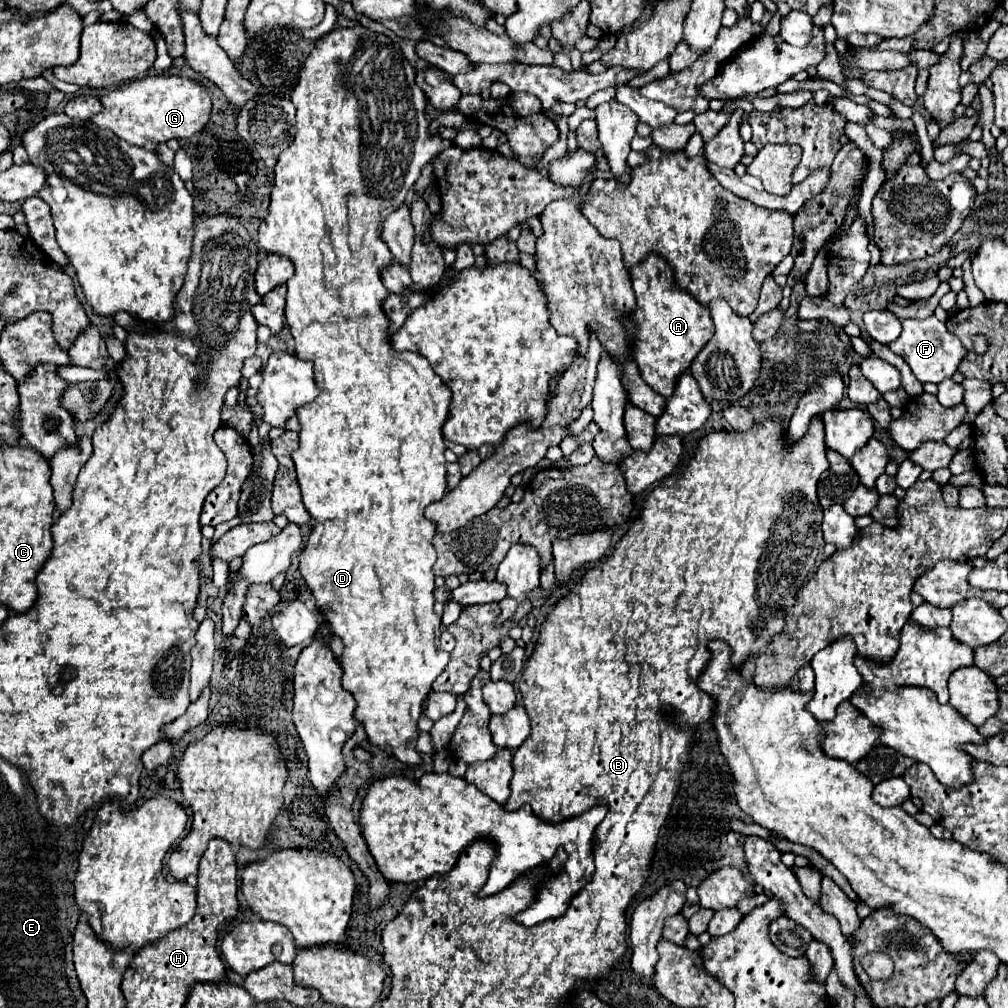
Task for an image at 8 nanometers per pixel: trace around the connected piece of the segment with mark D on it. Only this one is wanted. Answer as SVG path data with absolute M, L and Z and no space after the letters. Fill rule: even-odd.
M362 25L354 27L338 27L332 29L330 33L322 35L316 43L314 49L310 51L308 59L304 61L304 67L300 71L298 85L292 91L290 101L296 107L296 135L294 141L290 143L288 149L284 149L278 157L276 163L276 179L274 179L274 189L270 193L270 207L268 207L268 217L262 221L260 231L258 231L258 247L266 253L278 253L286 255L294 267L296 273L286 283L286 304L285 318L290 325L292 337L294 337L294 353L302 361L314 361L314 379L320 387L320 395L298 409L298 419L302 425L300 431L300 447L292 453L294 467L298 473L298 483L302 489L302 501L308 513L318 521L308 537L308 543L302 551L300 559L300 573L306 581L306 585L312 589L312 595L316 599L318 609L326 613L326 621L342 641L344 641L344 653L340 659L340 665L344 669L342 685L354 695L356 699L356 719L364 723L364 729L368 733L368 739L382 747L384 751L392 753L396 759L404 763L420 763L420 755L416 753L416 737L418 737L418 727L416 721L422 713L422 701L432 689L432 681L436 675L444 671L444 665L450 659L450 653L444 653L440 647L440 633L442 633L442 621L434 613L434 573L432 565L436 561L436 551L432 545L432 539L436 535L434 523L424 519L424 509L440 501L446 495L446 459L444 459L444 435L442 435L442 423L448 419L448 409L450 409L450 397L452 391L442 383L442 379L434 373L434 369L426 363L426 359L418 353L400 353L390 345L390 319L386 317L382 309L382 301L390 295L390 291L382 283L382 269L394 263L394 255L386 247L384 239L380 237L382 231L382 221L388 213L396 211L396 207L404 205L408 191L414 187L418 181L422 169L426 163L430 163L442 149L444 149L444 139L440 135L430 133L430 123L432 119L426 117L428 109L428 97L424 91L416 85L416 71L400 53L400 47L392 43L388 35L378 35L372 29L366 29ZM364 131L372 131L372 139L366 139Z

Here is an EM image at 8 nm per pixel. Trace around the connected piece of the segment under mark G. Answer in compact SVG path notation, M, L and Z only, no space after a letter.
M150 75L146 79L132 79L132 83L122 83L120 87L102 95L100 103L102 103L102 111L90 119L94 125L98 125L100 129L112 131L116 137L120 137L132 145L140 145L140 147L148 147L148 149L156 147L160 143L166 143L168 139L186 139L186 137L194 135L208 123L210 109L212 109L210 93L204 87L200 87L198 83L194 83L186 77L178 77L178 75Z

